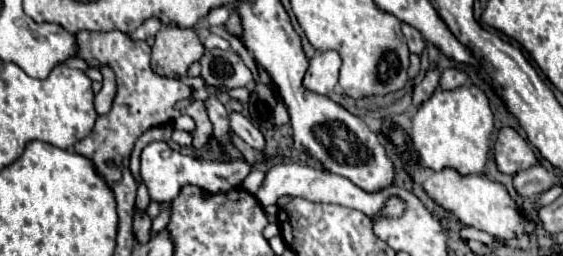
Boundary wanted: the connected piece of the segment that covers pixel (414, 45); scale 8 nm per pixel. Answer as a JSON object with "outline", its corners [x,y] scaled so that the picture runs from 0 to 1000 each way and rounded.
{"outline":[[[712,90],[712,121],[716,121],[716,137],[719,137],[723,168],[726,168],[726,199],[734,199],[734,207],[744,215],[744,207],[751,199],[751,184],[755,184],[751,137],[748,137],[737,105],[730,105],[730,98],[723,98],[723,90]]]}

